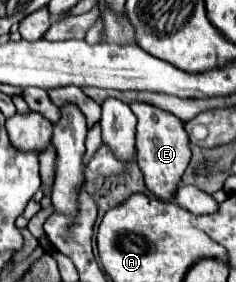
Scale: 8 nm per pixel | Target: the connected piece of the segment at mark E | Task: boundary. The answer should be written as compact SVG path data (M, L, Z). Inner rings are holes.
M138 100L130 104L132 112L138 118L136 126L136 162L144 174L144 182L148 190L160 200L168 200L174 196L178 182L190 162L190 144L184 130L184 122L174 118L174 114L154 108L150 104L140 104Z

